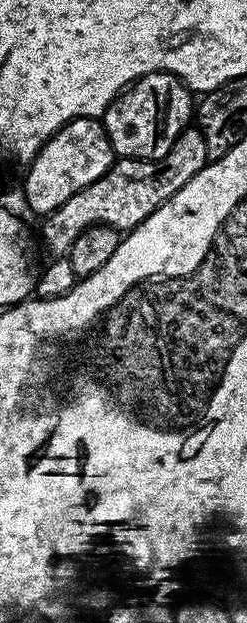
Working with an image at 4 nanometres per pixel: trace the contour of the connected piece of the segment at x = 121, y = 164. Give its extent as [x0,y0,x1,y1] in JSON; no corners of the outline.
[42,128,209,256]

